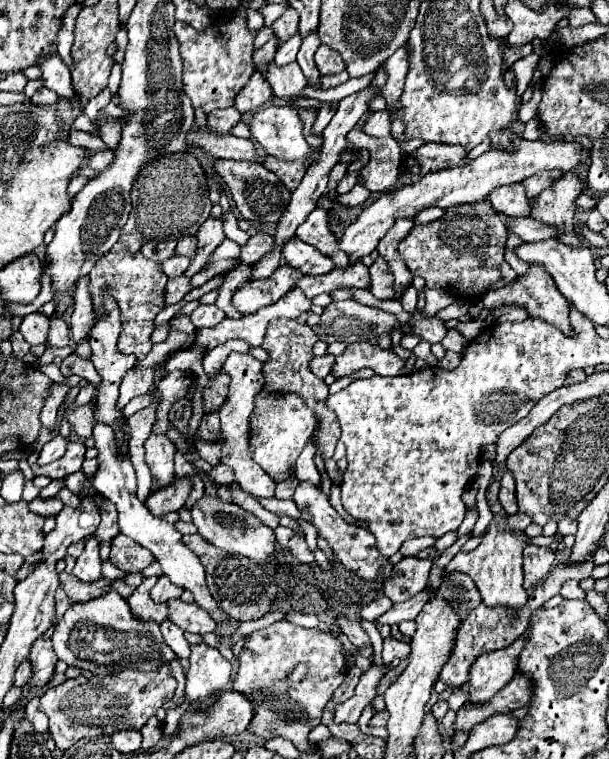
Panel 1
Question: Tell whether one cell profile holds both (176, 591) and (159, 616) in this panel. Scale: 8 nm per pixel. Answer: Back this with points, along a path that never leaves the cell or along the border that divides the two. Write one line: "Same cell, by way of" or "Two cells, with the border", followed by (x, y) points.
Two cells, with the border (158, 578), (157, 583), (155, 584), (155, 586), (153, 586), (153, 589), (150, 591), (150, 595), (155, 602), (166, 603)

